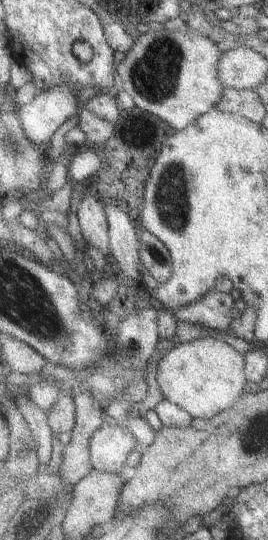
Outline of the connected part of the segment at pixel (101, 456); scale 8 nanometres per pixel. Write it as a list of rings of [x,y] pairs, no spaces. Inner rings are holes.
[[[106,424],[93,436],[91,459],[96,469],[126,474],[128,458],[134,450],[142,451],[139,438],[122,424]]]

